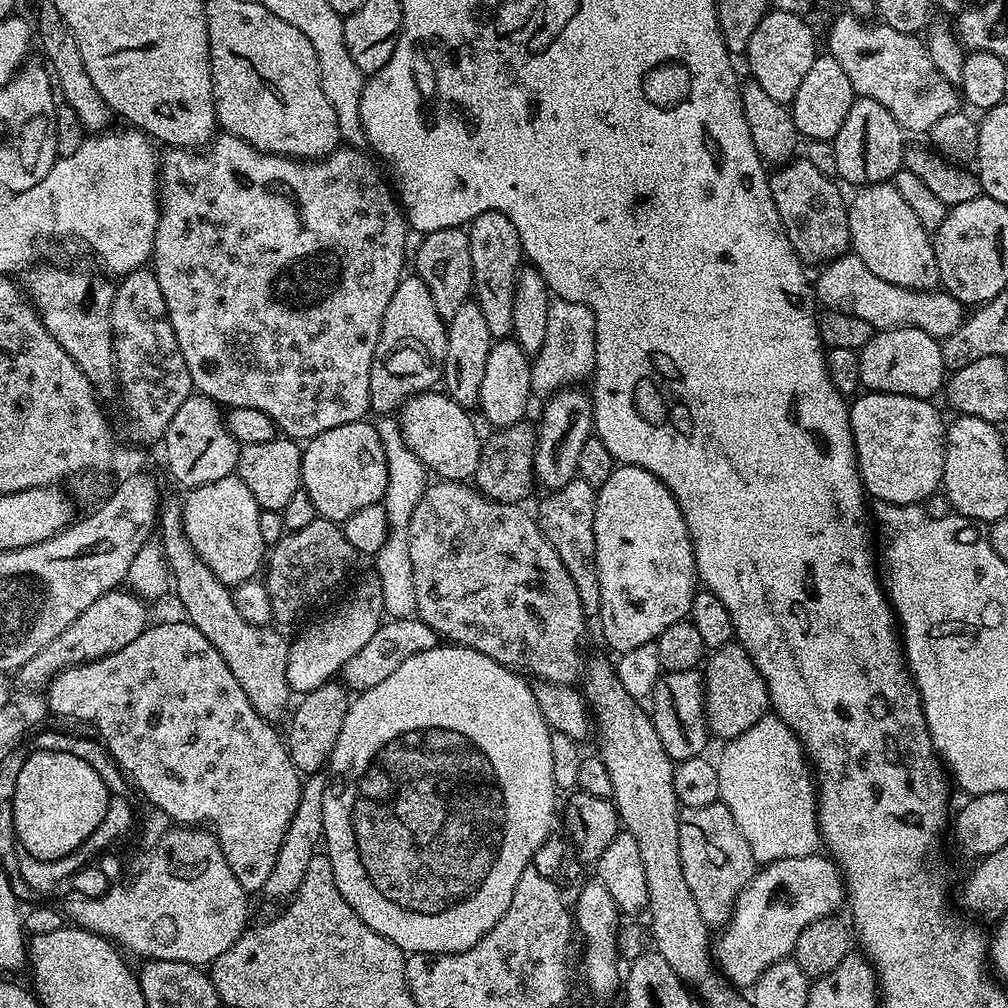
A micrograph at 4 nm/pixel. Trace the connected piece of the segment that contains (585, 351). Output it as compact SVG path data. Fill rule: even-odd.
M553 299L546 318L546 340L532 360L531 388L535 395L549 396L576 383L587 381L596 367L596 323L584 304Z

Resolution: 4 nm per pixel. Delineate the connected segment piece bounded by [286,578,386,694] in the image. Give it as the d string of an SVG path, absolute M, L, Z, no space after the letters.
M369 578L353 590L352 597L333 616L306 625L296 637L291 637L286 662L286 682L293 693L303 694L329 683L335 677L332 675L335 672L337 675L344 664L350 662L350 658L354 658L358 650L362 650L362 646L370 642L370 638L374 638L385 616L380 581Z

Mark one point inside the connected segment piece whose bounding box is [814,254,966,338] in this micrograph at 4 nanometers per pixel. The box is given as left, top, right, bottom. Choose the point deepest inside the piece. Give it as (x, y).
(845, 285)

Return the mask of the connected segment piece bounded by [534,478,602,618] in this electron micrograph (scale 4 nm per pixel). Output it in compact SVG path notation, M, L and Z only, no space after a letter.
M579 478L566 482L566 486L553 488L547 493L548 497L540 504L540 509L535 509L534 515L540 533L554 546L554 554L562 558L562 566L566 566L566 574L574 582L578 590L578 602L582 602L585 617L599 617L602 606L602 586L598 582L598 562L596 561L596 543L594 542L594 510L596 509L597 489L590 486L590 482Z

